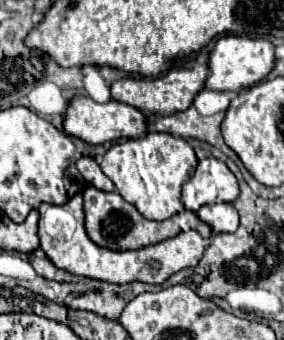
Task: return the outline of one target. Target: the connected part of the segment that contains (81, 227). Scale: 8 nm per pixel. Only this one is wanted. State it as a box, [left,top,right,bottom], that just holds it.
[39,193,205,285]

